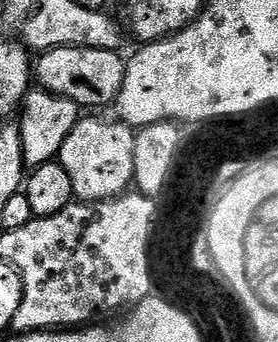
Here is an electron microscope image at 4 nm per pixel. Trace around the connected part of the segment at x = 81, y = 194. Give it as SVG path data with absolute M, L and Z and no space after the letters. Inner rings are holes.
M96 115L88 116L77 121L74 131L66 135L66 143L62 143L58 160L62 167L66 167L66 175L70 175L72 196L77 202L112 201L133 188L137 130L119 119L99 121Z

